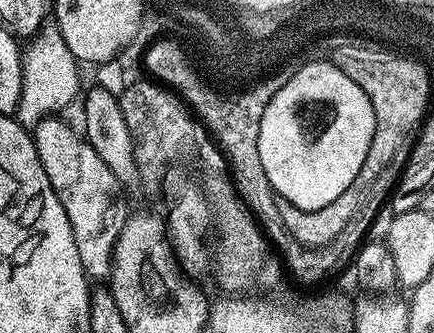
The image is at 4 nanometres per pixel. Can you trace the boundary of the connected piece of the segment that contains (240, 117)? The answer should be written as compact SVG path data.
M160 37L147 44L148 52L144 55L144 67L149 71L147 74L169 88L174 83L180 83L180 87L184 87L184 91L188 91L188 95L192 95L192 99L196 99L200 107L204 107L204 112L200 115L208 115L208 121L203 126L216 127L211 138L224 139L221 147L228 147L225 155L232 155L232 160L228 163L236 163L236 168L230 172L230 178L235 184L235 191L240 196L241 202L252 212L257 223L263 228L265 236L273 244L282 241L282 237L288 234L285 233L284 222L280 220L280 214L277 212L280 203L266 177L266 169L262 169L262 157L258 157L258 129L262 121L260 103L264 103L264 99L272 99L274 93L278 93L276 83L268 83L268 87L260 87L256 95L244 95L244 99L236 99L236 103L220 103L220 99L212 99L208 91L200 91L200 83L196 83L196 79L192 79L192 71L188 71L189 56L185 48L181 45L179 47L176 43L179 42L175 38Z

